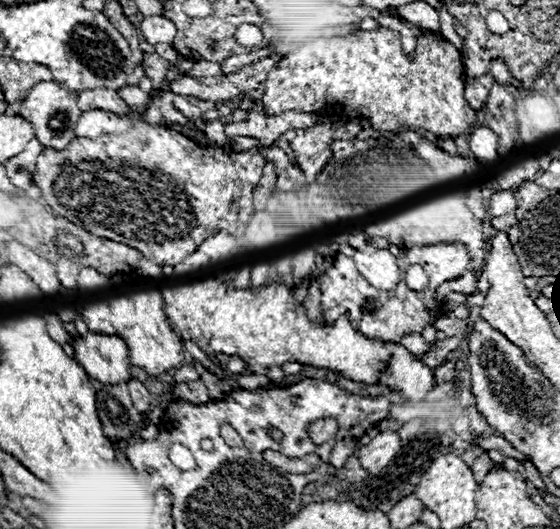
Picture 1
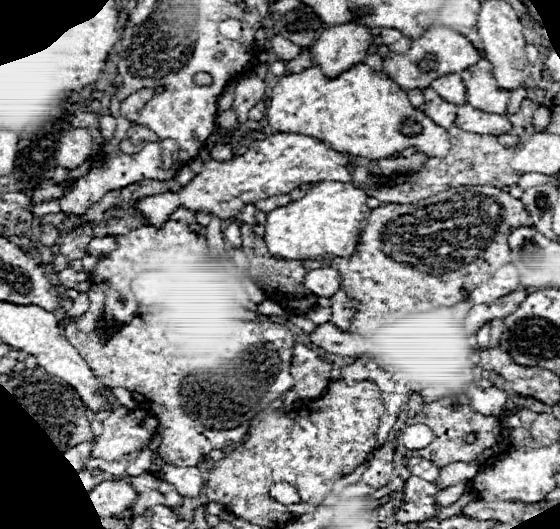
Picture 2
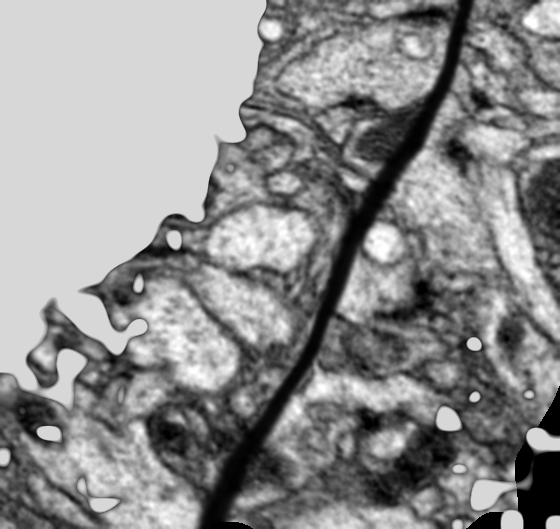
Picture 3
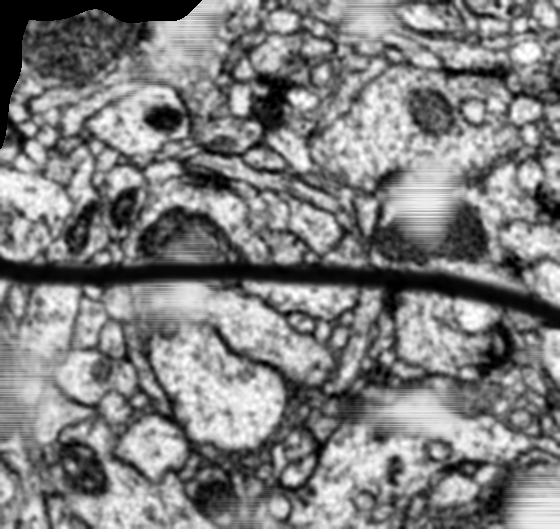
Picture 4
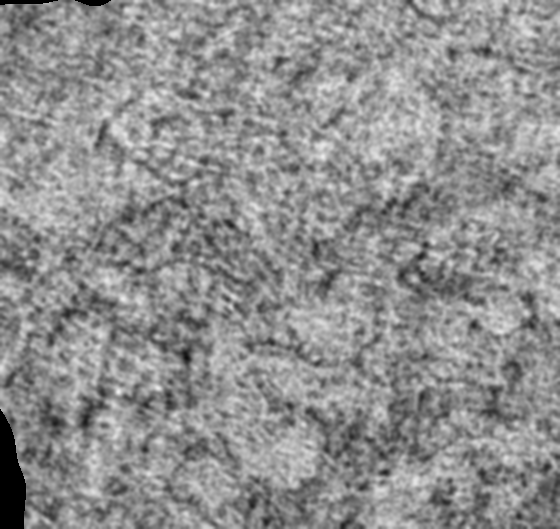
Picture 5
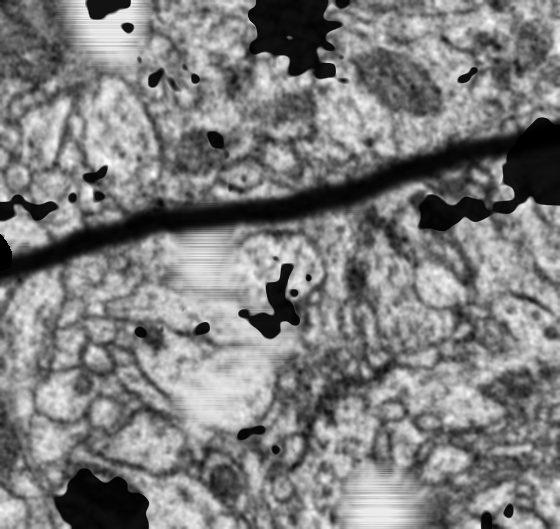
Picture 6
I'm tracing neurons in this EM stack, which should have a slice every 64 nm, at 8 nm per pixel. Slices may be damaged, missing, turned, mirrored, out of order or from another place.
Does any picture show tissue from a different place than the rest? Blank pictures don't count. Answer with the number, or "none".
none

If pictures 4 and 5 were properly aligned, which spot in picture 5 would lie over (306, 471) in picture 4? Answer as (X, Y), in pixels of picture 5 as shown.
(349, 510)

